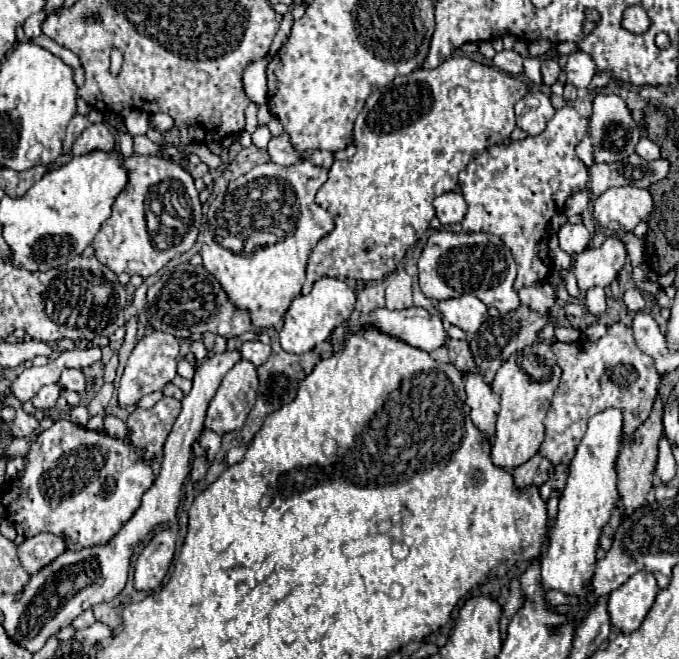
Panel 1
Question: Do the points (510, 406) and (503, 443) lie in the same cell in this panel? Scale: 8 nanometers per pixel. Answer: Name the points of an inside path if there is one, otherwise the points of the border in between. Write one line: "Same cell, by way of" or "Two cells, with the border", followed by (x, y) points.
Same cell, by way of (504, 410)

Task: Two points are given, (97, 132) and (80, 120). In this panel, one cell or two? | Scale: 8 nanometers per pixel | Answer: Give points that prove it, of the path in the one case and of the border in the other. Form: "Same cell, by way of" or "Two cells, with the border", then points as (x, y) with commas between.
Two cells, with the border (63, 152), (69, 153), (71, 151), (72, 143), (91, 123)

